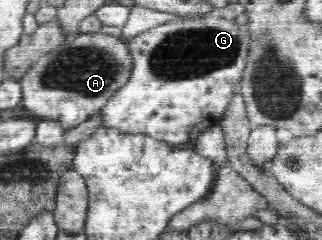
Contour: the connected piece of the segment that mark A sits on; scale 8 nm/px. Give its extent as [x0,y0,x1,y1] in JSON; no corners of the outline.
[20,32,135,145]

